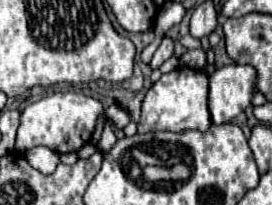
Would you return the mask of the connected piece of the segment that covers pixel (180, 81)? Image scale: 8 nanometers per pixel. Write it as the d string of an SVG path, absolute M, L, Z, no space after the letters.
M178 67L166 75L162 75L144 95L142 113L138 121L138 133L150 131L206 131L210 127L210 111L208 111L208 75L206 71Z

